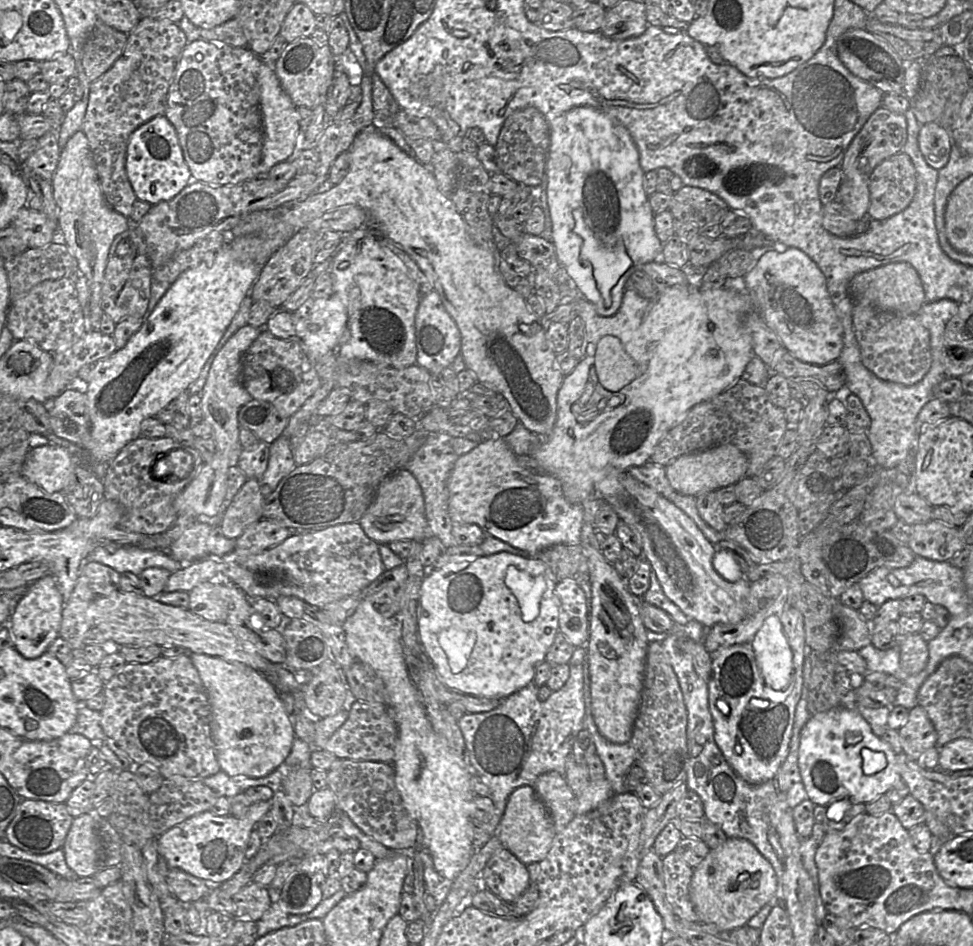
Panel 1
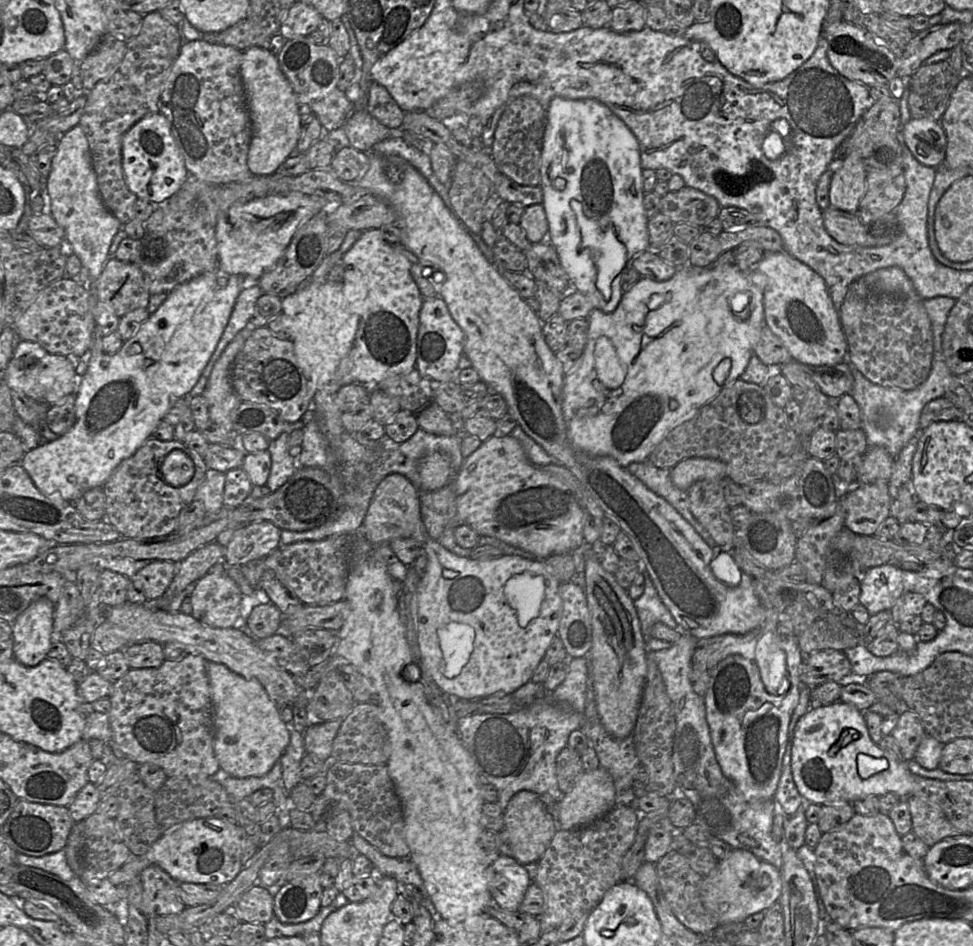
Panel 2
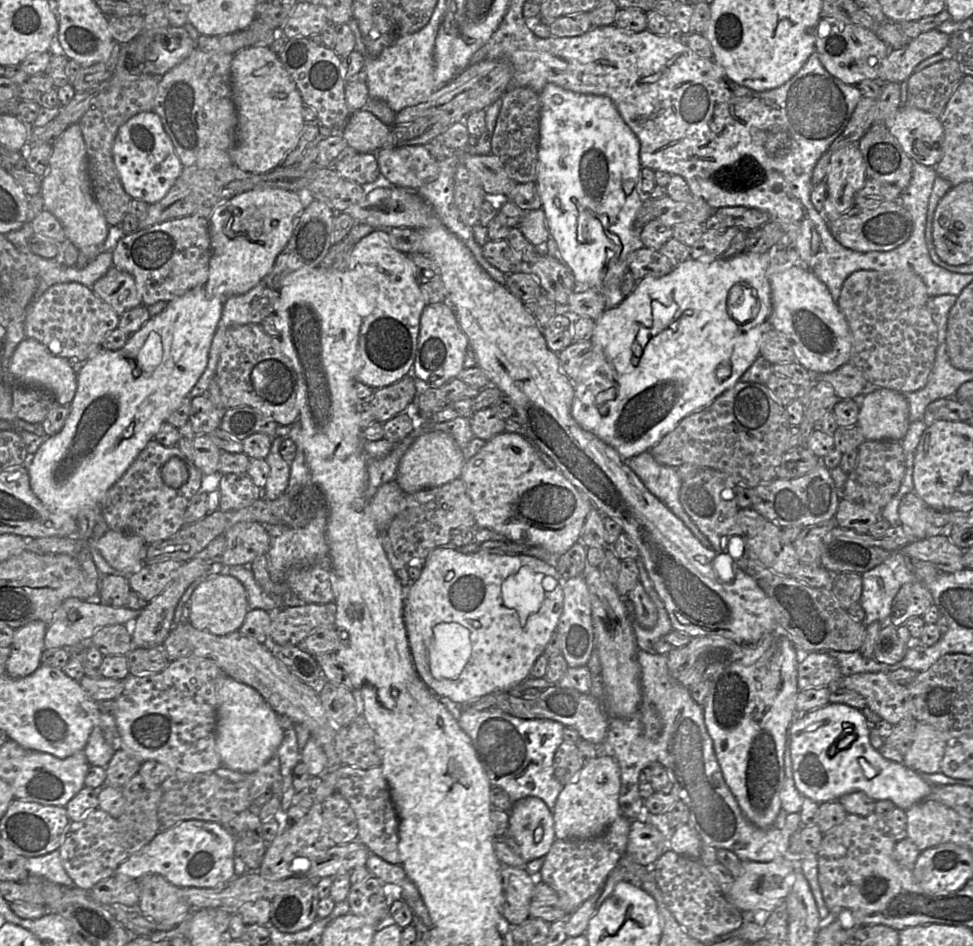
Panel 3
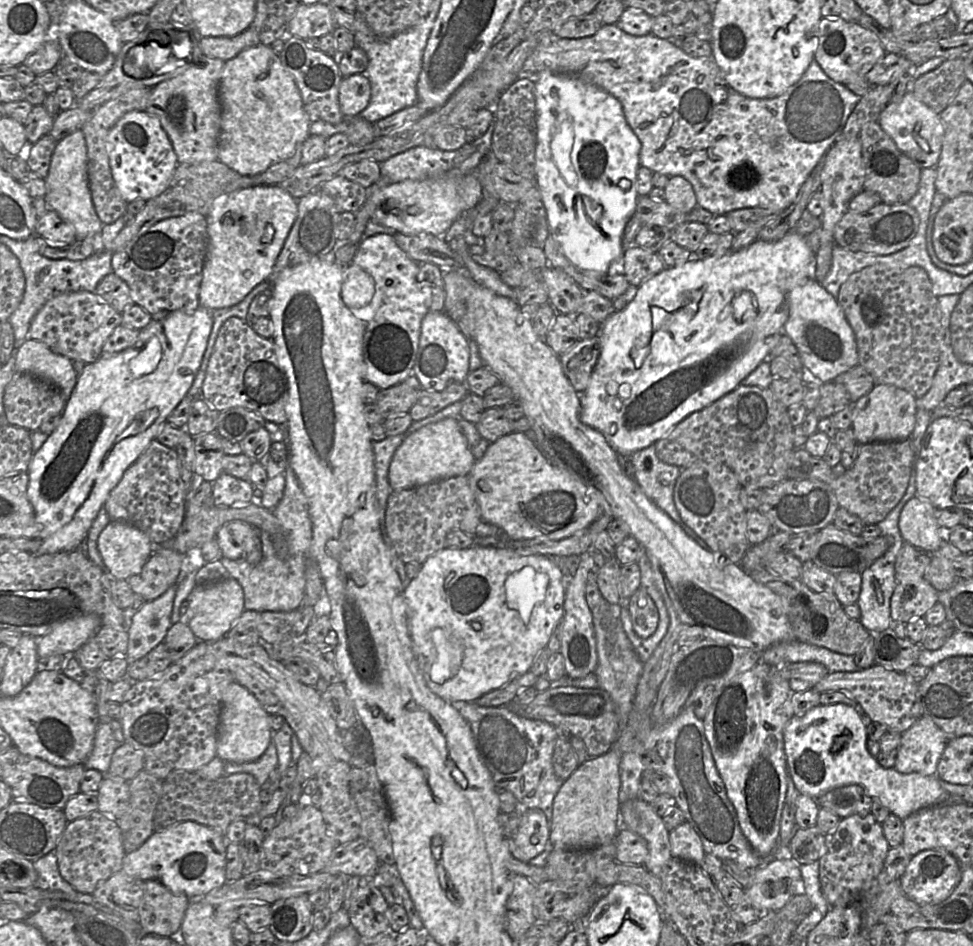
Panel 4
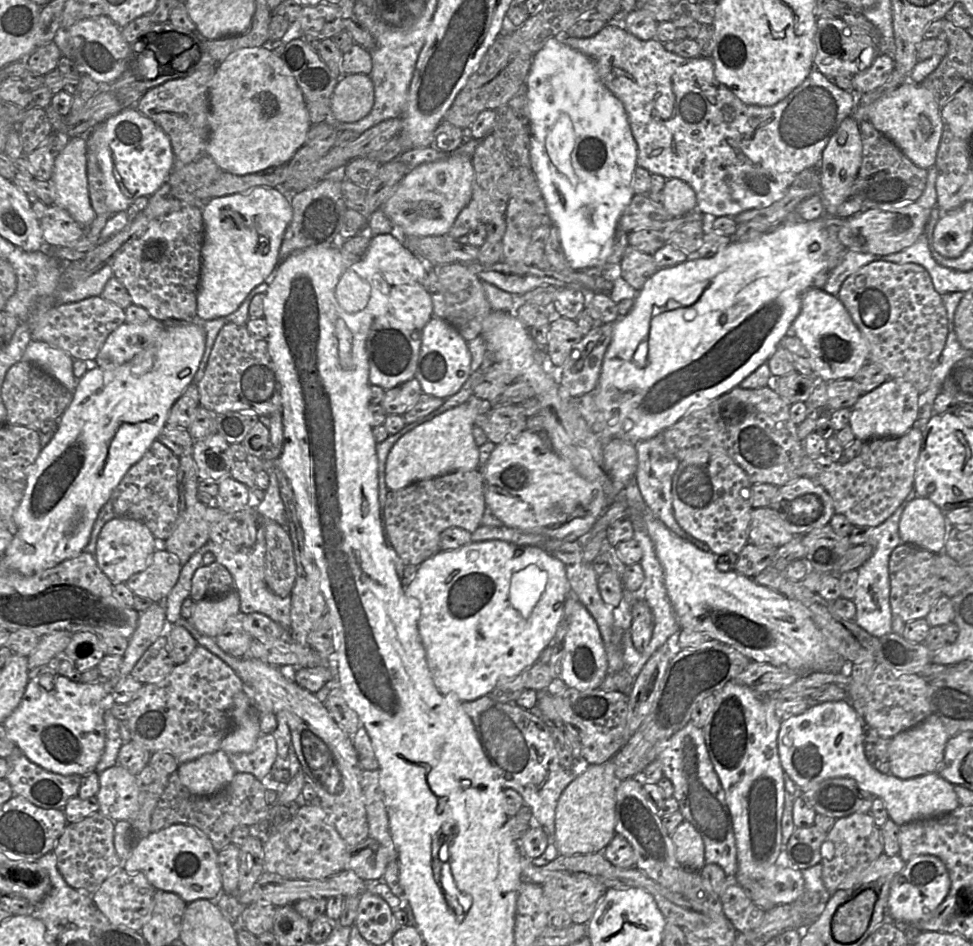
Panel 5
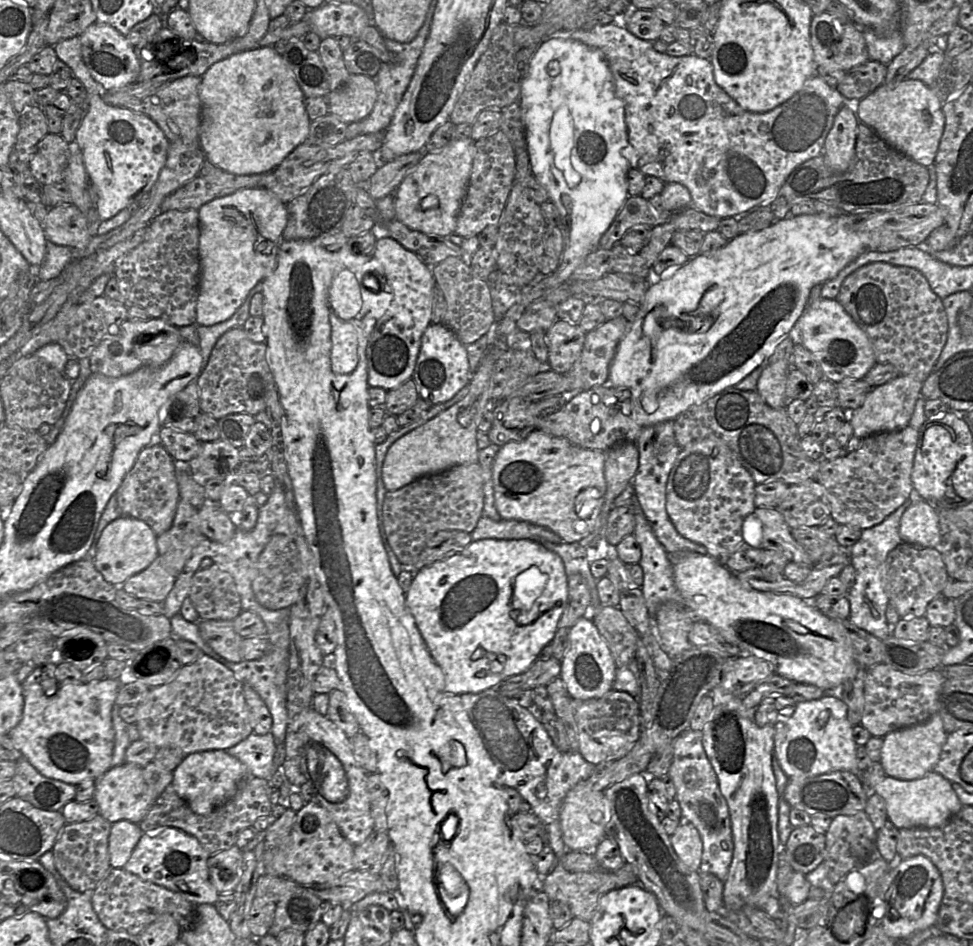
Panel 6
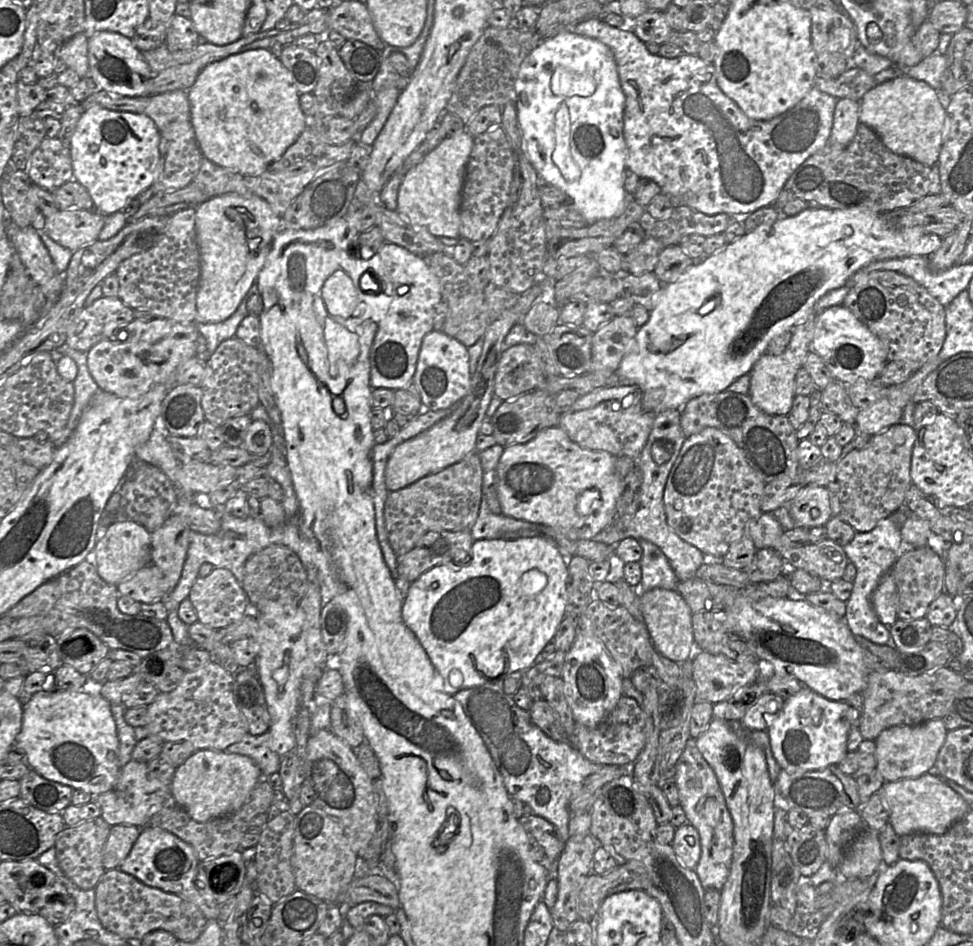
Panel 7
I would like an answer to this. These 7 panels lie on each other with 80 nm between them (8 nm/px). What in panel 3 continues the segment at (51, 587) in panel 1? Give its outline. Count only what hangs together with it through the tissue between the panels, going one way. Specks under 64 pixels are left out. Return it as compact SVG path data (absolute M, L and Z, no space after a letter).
M37 620L15 630L6 674L18 679L35 672L41 665L45 649L44 638L48 625Z

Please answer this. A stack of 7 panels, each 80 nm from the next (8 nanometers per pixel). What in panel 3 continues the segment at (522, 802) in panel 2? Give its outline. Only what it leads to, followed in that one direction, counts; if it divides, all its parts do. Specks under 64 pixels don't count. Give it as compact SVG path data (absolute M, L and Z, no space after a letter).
M528 796L512 803L509 812L509 834L520 848L525 862L545 857L555 837L553 812L545 802L537 797Z

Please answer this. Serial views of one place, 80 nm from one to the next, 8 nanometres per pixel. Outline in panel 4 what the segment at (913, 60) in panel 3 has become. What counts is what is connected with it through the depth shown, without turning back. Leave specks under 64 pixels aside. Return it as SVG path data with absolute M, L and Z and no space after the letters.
M885 53L866 74L865 80L871 86L887 85L892 79L911 74L916 65L901 54Z

